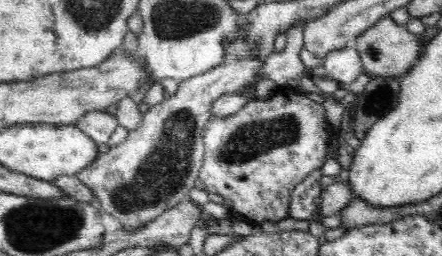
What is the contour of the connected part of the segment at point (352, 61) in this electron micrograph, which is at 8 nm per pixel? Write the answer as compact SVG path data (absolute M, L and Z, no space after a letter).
M353 46L330 52L322 60L327 76L345 85L353 83L364 73L359 53Z

